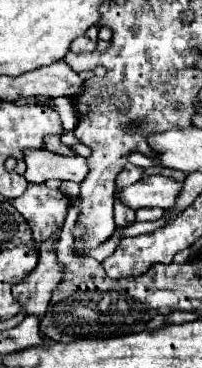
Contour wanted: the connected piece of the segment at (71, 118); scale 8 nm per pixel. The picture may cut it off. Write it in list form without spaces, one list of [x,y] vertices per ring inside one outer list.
[[[37,98],[37,102],[41,104],[47,104],[47,106],[53,106],[58,112],[61,120],[63,120],[63,128],[69,130],[69,128],[75,128],[77,124],[77,110],[73,108],[73,102],[71,100],[49,100],[49,98]]]

